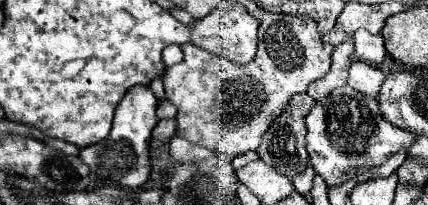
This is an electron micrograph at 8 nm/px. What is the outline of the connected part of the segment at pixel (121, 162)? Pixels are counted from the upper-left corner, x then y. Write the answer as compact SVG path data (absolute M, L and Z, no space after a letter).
M133 86L115 110L115 120L109 136L79 152L79 158L89 166L93 176L113 180L125 188L141 188L149 178L149 140L157 124L157 98L149 86Z

